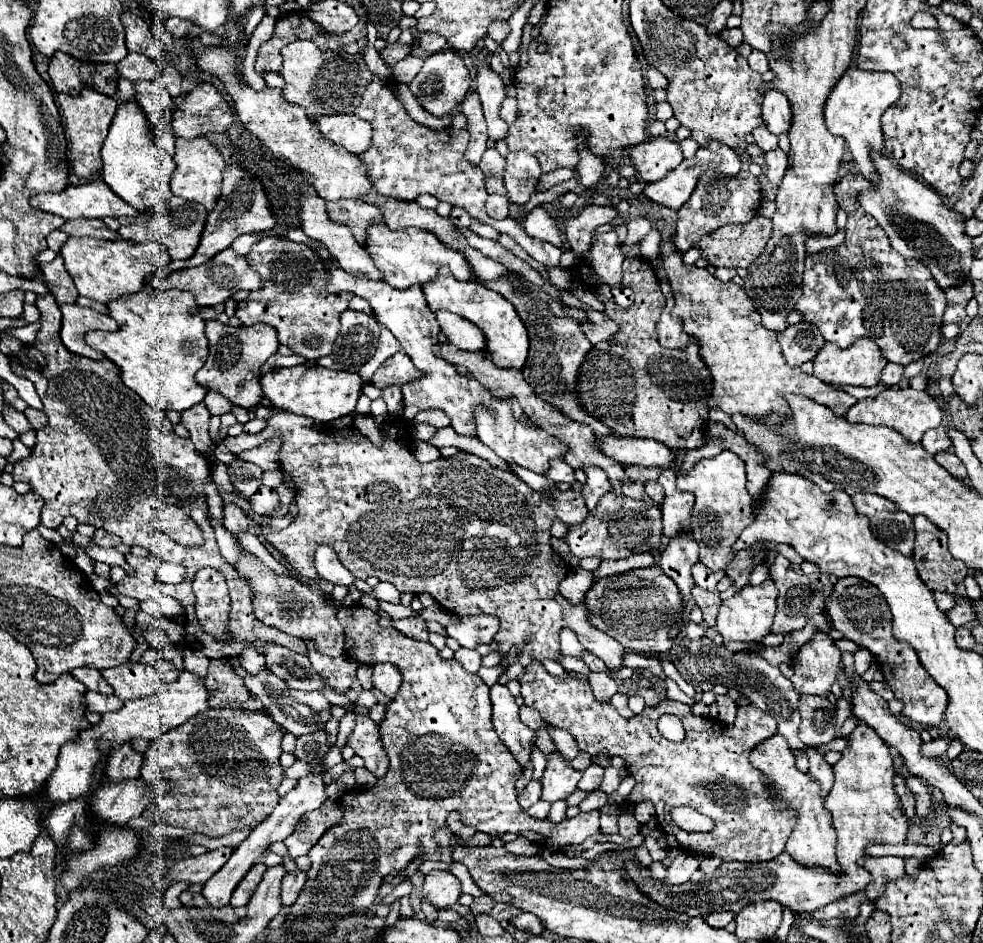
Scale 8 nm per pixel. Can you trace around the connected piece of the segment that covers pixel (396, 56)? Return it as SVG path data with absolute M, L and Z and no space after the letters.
M392 42L392 44L388 44L384 50L380 50L380 56L382 56L382 60L384 60L388 66L394 66L396 62L404 60L404 58L410 54L410 50L412 50L410 44Z

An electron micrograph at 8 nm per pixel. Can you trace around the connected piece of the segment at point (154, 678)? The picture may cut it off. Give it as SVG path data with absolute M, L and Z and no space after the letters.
M120 664L118 668L102 670L102 676L124 702L150 696L162 688L160 674L146 664Z

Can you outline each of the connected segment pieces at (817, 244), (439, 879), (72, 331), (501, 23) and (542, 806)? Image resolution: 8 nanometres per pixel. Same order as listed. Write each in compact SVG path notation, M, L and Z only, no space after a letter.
M842 228L830 238L821 238L820 236L809 238L806 241L806 252L807 254L813 254L830 247L836 247L844 242L845 234L846 230Z
M432 870L430 874L426 874L424 886L420 890L422 902L430 902L434 908L442 910L454 906L458 896L460 896L460 880L454 874L442 870Z
M64 304L60 306L62 310L62 330L60 330L60 338L64 342L64 346L78 356L86 356L92 360L104 360L106 356L96 352L94 348L90 348L84 340L86 332L90 330L104 330L104 332L116 332L118 324L100 312L94 312L90 308L82 308L78 304Z
M494 20L494 24L490 24L488 28L488 36L494 38L498 44L502 44L502 40L510 34L510 24L508 20Z
M539 800L526 810L527 814L537 819L545 819L548 817L551 804L546 801Z

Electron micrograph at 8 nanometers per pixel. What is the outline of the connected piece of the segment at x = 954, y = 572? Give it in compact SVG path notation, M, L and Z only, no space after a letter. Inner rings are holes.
M914 516L912 520L914 520L914 534L916 534L916 544L914 544L912 560L916 564L916 572L918 572L920 580L930 590L948 592L948 594L954 594L954 596L966 596L966 588L964 588L966 566L960 560L954 560L950 556L946 534L940 528L936 528L934 524L930 524L930 520L926 520L924 516ZM924 536L928 536L928 538L924 540Z

